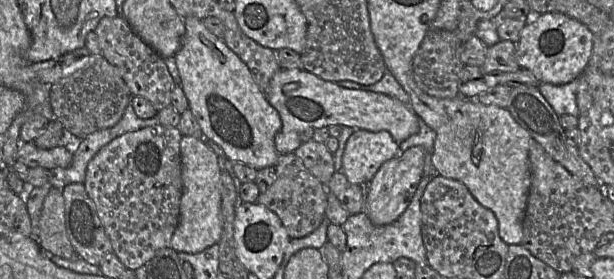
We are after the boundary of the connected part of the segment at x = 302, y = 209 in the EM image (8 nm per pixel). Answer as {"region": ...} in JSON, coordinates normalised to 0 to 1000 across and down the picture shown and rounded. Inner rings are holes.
{"region":[[[480,548],[458,552],[446,595],[448,652],[420,706],[420,728],[446,760],[474,857],[492,853],[513,828],[531,785],[533,681],[497,599]]]}

